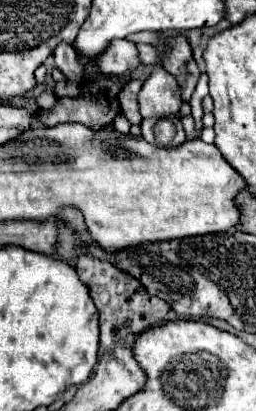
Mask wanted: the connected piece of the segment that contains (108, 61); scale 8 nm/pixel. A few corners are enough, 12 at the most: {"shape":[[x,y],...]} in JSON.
{"shape":[[114,41],[98,59],[106,75],[126,75],[140,65],[138,47]]}

